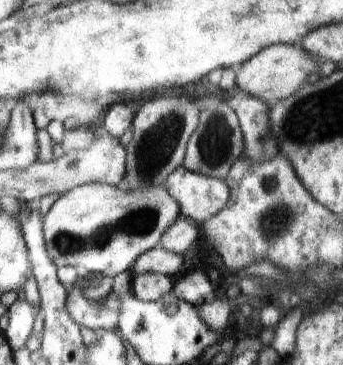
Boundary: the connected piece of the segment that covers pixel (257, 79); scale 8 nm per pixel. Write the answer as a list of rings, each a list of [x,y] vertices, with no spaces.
[[[275,44],[266,47],[259,54],[250,59],[249,62],[236,70],[236,85],[239,89],[247,91],[251,96],[270,103],[285,99],[293,95],[304,83],[305,77],[313,71],[315,62],[302,46],[289,44]]]

